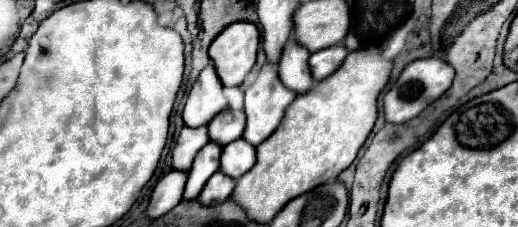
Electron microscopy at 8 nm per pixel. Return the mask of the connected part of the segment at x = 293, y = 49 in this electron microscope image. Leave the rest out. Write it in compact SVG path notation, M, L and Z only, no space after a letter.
M290 38L284 44L282 58L278 62L280 66L278 72L280 72L280 80L296 94L306 92L314 84L314 78L310 76L310 70L308 70L308 56L310 52L304 50L304 46L300 46L294 38Z

